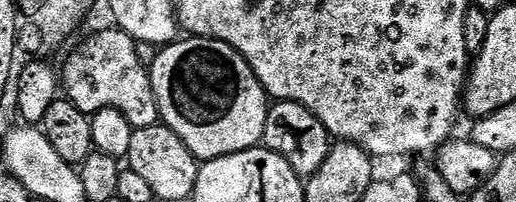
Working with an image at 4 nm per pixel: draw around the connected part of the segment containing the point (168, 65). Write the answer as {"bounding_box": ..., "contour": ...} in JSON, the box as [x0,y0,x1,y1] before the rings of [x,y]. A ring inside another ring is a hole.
{"bounding_box":[149,37,268,160],"contour":[[[183,37],[157,51],[154,63],[149,63],[150,86],[158,101],[161,121],[170,127],[176,136],[199,160],[228,156],[236,152],[255,149],[262,142],[266,123],[268,95],[252,68],[228,44],[211,38]]]}

